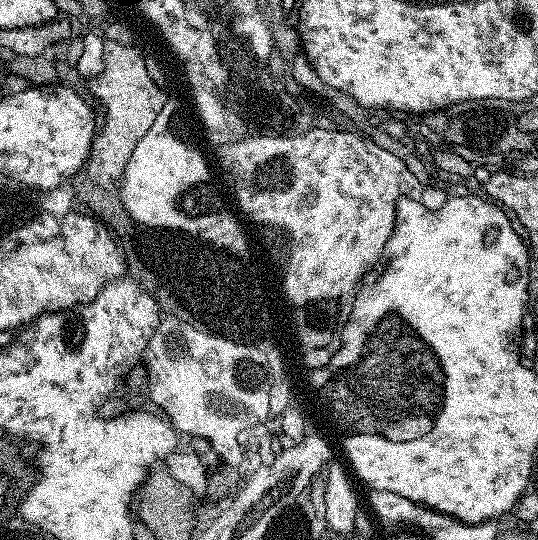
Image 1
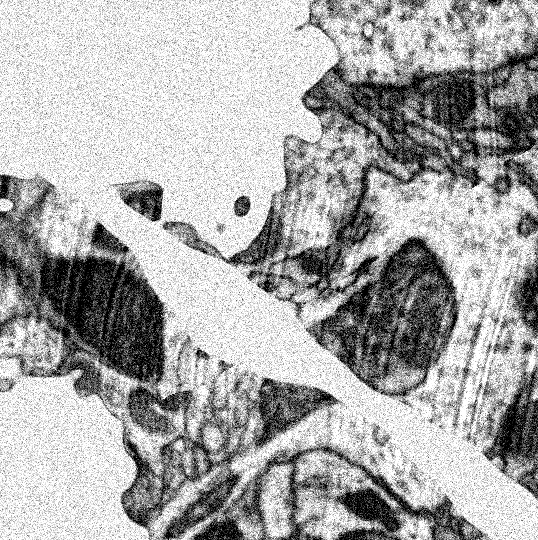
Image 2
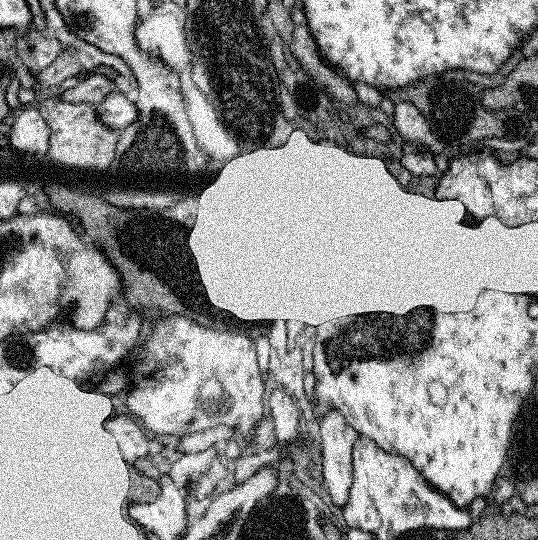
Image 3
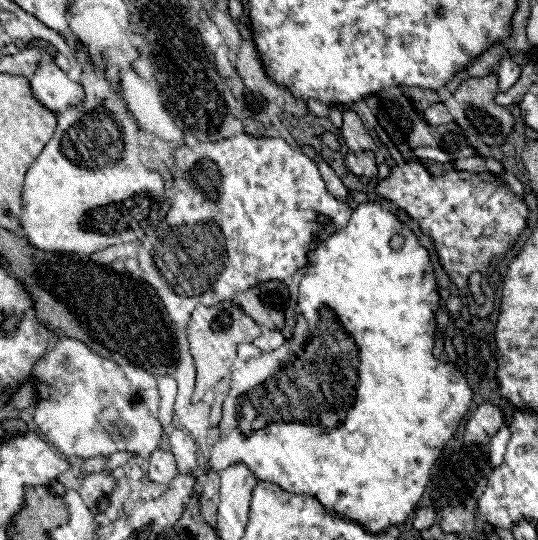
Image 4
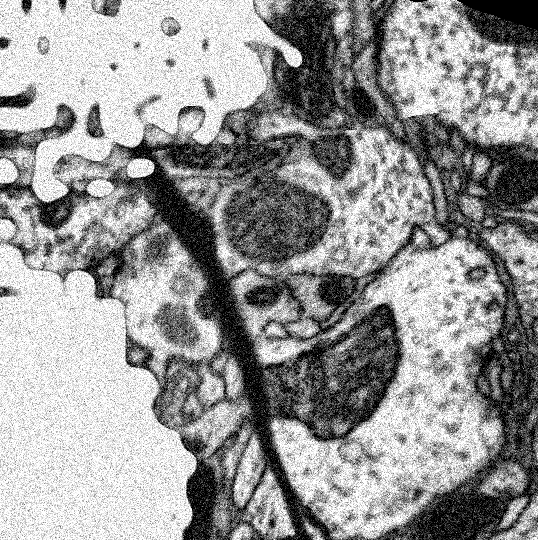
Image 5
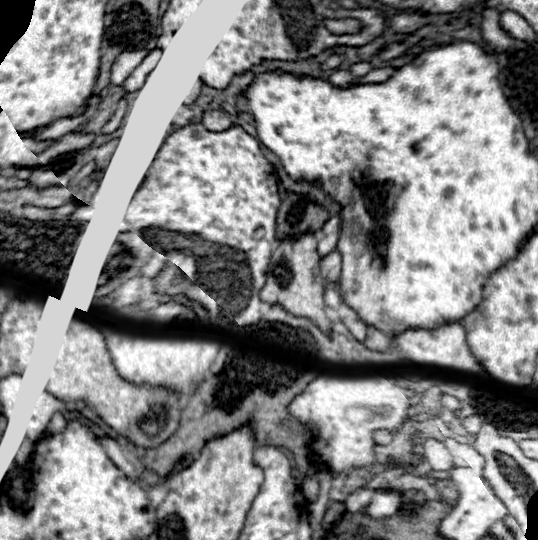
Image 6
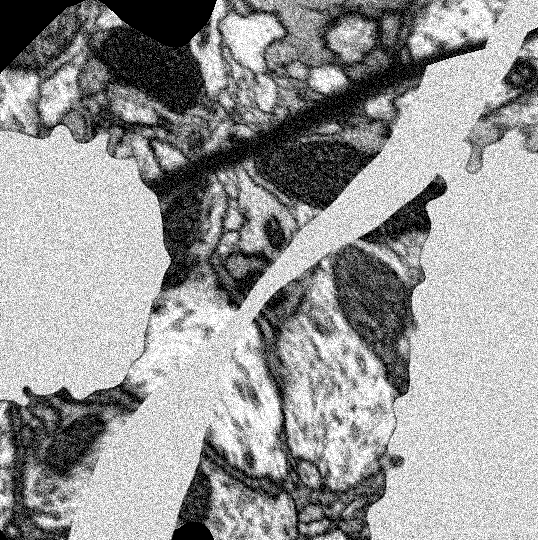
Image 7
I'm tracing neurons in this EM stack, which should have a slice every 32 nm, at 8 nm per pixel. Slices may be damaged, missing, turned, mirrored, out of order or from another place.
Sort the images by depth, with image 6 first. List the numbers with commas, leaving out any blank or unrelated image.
6, 7, 3, 4, 5, 1, 2

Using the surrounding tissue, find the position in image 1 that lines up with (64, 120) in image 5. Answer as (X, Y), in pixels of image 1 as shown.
(70, 200)

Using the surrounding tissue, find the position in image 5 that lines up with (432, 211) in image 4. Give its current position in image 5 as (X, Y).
(519, 262)

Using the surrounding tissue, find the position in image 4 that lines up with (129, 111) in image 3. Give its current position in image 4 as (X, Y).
(68, 89)

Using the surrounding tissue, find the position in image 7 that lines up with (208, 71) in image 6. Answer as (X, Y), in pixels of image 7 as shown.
(291, 513)

